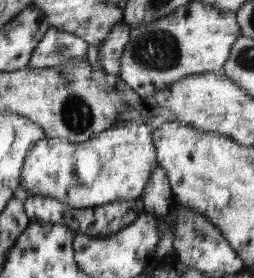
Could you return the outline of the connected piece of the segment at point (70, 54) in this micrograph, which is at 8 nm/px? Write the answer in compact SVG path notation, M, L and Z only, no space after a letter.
M49 27L30 54L29 68L51 68L87 59L89 44L85 39L57 27Z

